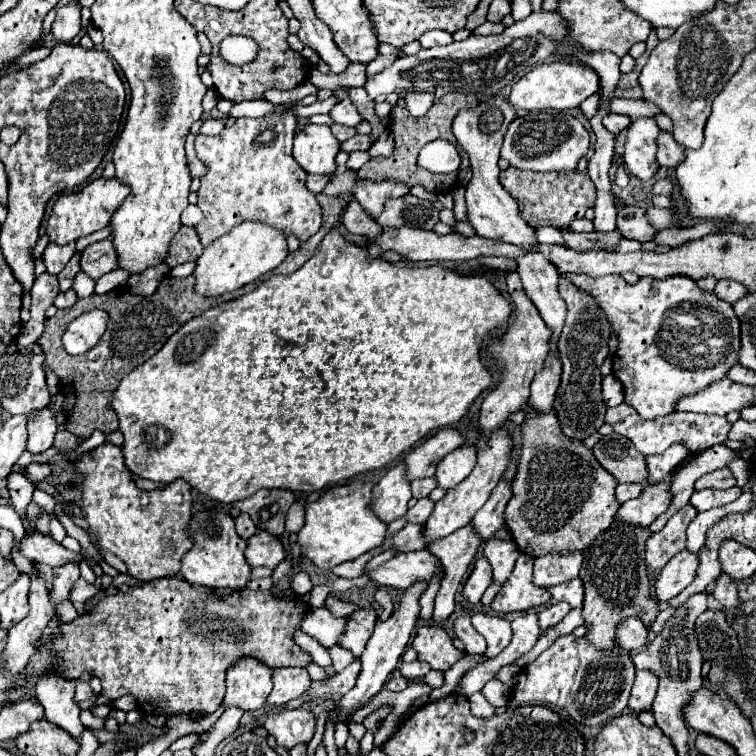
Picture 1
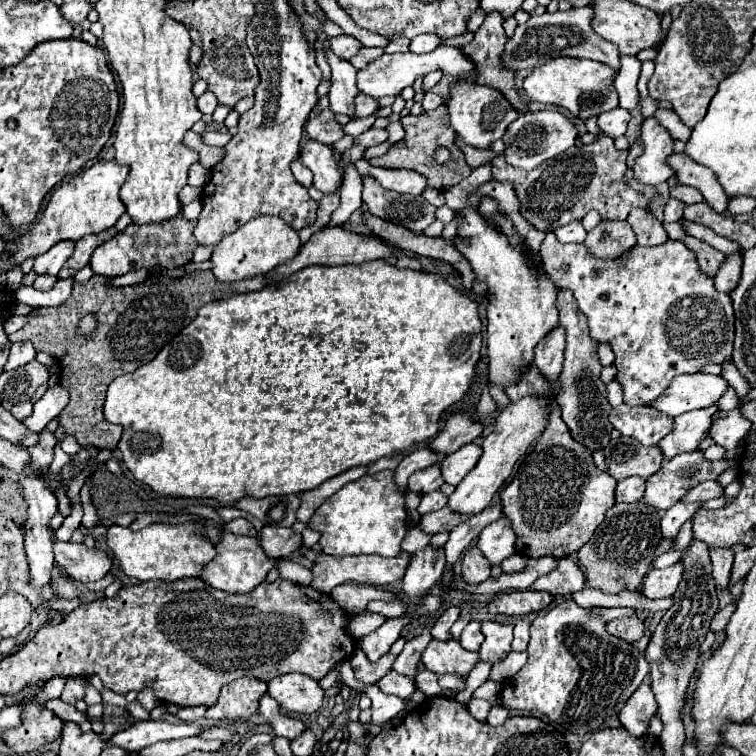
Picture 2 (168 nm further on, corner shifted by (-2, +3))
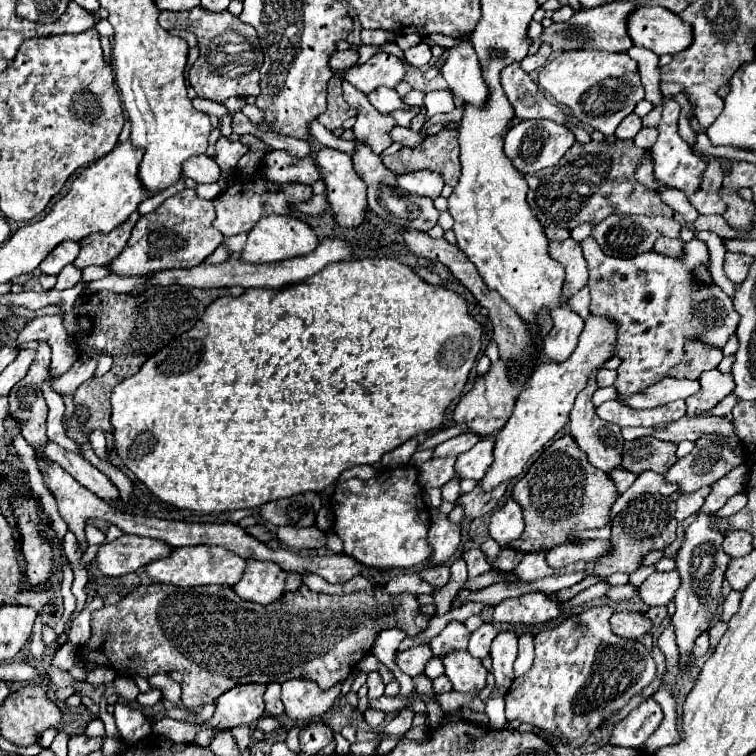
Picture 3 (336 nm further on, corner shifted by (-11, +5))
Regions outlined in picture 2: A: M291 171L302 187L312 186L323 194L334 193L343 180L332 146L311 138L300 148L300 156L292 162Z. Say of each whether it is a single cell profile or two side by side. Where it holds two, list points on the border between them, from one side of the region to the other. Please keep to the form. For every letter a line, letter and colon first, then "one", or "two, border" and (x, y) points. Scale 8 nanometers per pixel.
A: two, border (298, 160), (312, 172), (312, 186)

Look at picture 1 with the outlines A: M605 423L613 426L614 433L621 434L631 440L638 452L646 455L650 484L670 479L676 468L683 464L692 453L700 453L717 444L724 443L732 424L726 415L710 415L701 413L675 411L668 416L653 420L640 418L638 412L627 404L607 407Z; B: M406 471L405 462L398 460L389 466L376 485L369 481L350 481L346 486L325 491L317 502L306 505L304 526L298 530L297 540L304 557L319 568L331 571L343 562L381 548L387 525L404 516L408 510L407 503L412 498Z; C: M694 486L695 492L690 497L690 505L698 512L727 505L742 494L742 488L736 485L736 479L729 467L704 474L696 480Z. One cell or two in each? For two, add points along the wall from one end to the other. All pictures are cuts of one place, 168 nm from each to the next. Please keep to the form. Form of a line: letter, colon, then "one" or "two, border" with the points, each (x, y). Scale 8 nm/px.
A: two, border (692, 452), (684, 443), (676, 442), (671, 443), (661, 453), (646, 455)
B: two, border (374, 485), (371, 490), (372, 510), (387, 524)
C: two, border (735, 485), (728, 488), (695, 489)

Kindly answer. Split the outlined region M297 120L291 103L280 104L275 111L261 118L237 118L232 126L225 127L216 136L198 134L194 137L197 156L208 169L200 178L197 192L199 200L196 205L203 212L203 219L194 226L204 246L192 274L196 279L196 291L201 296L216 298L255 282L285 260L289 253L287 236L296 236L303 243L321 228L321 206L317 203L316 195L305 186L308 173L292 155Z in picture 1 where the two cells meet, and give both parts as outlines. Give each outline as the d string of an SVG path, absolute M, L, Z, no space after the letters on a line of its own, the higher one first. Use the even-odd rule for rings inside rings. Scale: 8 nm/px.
M280 104L275 111L261 118L241 117L232 126L225 127L216 136L194 137L194 148L198 158L207 165L208 172L200 178L197 192L197 206L203 212L203 219L194 228L202 246L212 244L214 240L227 234L234 226L245 221L269 224L284 236L296 236L301 243L309 240L319 231L322 221L322 210L317 203L316 195L305 186L308 173L293 159L292 148L296 136L298 116L293 113L292 104Z
M254 221L237 224L227 234L204 247L203 253L197 258L192 274L196 279L196 291L201 296L216 298L255 282L281 265L289 253L287 245L284 233L269 224Z

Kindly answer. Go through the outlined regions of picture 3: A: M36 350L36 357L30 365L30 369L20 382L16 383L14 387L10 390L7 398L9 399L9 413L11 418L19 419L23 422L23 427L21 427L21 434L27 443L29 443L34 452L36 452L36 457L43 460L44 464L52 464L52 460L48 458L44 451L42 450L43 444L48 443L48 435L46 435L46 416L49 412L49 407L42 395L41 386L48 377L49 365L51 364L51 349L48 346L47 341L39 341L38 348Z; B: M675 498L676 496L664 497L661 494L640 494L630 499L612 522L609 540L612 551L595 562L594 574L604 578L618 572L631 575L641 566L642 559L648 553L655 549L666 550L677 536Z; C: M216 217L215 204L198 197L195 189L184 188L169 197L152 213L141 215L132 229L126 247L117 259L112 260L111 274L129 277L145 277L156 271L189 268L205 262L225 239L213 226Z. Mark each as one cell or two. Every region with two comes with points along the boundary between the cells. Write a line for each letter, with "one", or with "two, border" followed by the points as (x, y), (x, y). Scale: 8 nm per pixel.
A: one
B: one
C: one

